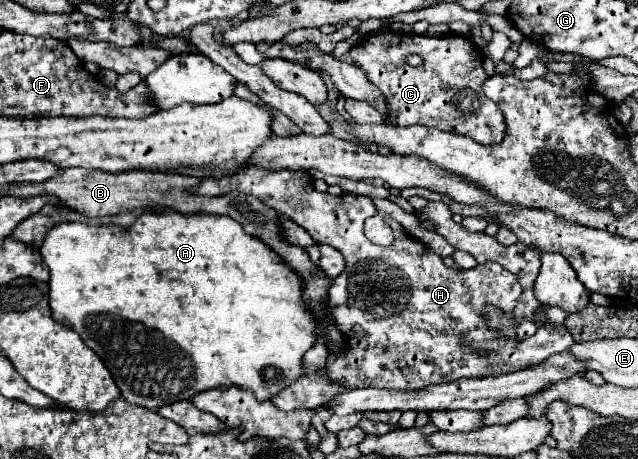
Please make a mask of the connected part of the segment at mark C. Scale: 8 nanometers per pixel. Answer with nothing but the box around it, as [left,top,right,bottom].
[349,30,503,144]

